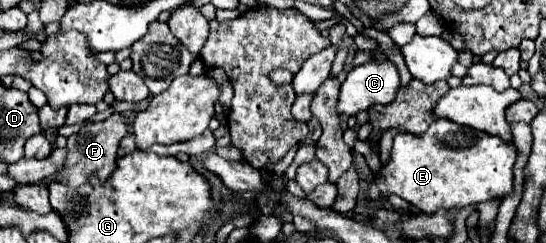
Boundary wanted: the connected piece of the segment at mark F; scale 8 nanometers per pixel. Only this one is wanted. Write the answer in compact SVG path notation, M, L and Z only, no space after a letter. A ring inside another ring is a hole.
M112 114L108 120L82 126L76 134L72 134L68 138L68 160L66 160L66 166L58 172L56 180L78 186L80 184L78 180L86 180L86 176L94 174L94 172L102 180L110 178L110 174L114 172L114 166L116 166L116 158L118 158L118 154L116 154L118 144L126 134L128 134L128 120L124 114Z

